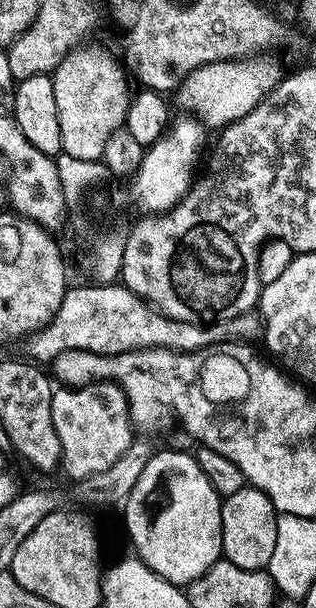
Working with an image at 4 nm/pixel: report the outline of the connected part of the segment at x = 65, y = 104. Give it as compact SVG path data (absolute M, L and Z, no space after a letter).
M80 53L65 57L51 75L54 101L58 103L60 148L78 160L99 162L104 156L106 140L124 125L130 101L130 78L125 69L108 56Z

